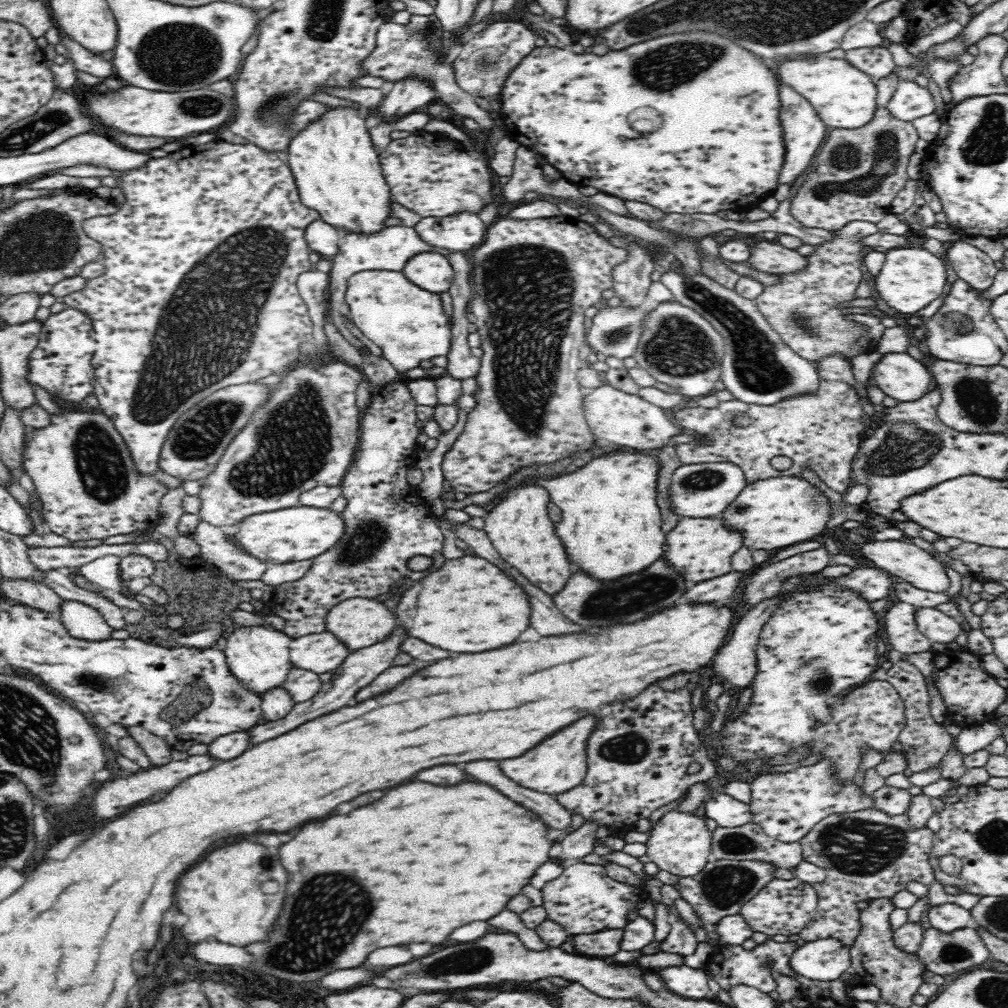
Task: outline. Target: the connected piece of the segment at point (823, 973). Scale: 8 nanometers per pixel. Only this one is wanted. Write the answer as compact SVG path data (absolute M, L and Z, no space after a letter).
M823 938L802 942L790 956L790 967L794 974L830 982L846 971L850 971L851 958L848 947L835 938Z

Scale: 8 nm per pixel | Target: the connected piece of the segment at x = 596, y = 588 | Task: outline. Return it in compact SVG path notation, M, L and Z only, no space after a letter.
M665 554L658 558L652 566L642 570L640 574L624 576L614 582L598 582L592 575L584 574L582 570L574 572L566 586L552 596L554 604L562 610L566 618L580 626L616 626L616 624L632 624L638 620L644 620L656 612L662 612L664 608L674 606L680 596L686 592L686 582L684 578L670 568L670 563L666 564Z

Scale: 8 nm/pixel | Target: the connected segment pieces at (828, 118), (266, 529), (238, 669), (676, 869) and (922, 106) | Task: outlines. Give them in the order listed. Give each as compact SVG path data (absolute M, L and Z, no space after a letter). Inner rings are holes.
M818 55L812 58L783 60L775 66L781 85L787 85L809 101L824 125L830 129L855 129L874 120L878 112L876 80L846 59Z
M300 505L246 517L236 524L231 534L245 548L246 553L269 565L317 558L343 537L345 528L341 513L336 513L330 507Z
M241 626L230 630L227 636L227 645L223 650L232 674L235 674L245 685L262 696L272 688L283 686L291 661L290 644L294 640L286 635L284 630L276 630L271 626Z
M676 809L665 814L652 830L652 836L645 842L647 856L659 870L666 870L686 878L696 876L710 860L713 832L707 830L704 819L693 813L678 812Z
M904 80L898 84L887 108L892 116L905 122L913 122L922 116L933 114L934 102L928 87L919 86L915 80Z

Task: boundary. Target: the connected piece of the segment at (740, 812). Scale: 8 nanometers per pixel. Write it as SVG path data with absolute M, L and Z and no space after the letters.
M720 791L705 802L705 818L715 820L718 827L733 828L752 821L752 813L745 802Z

